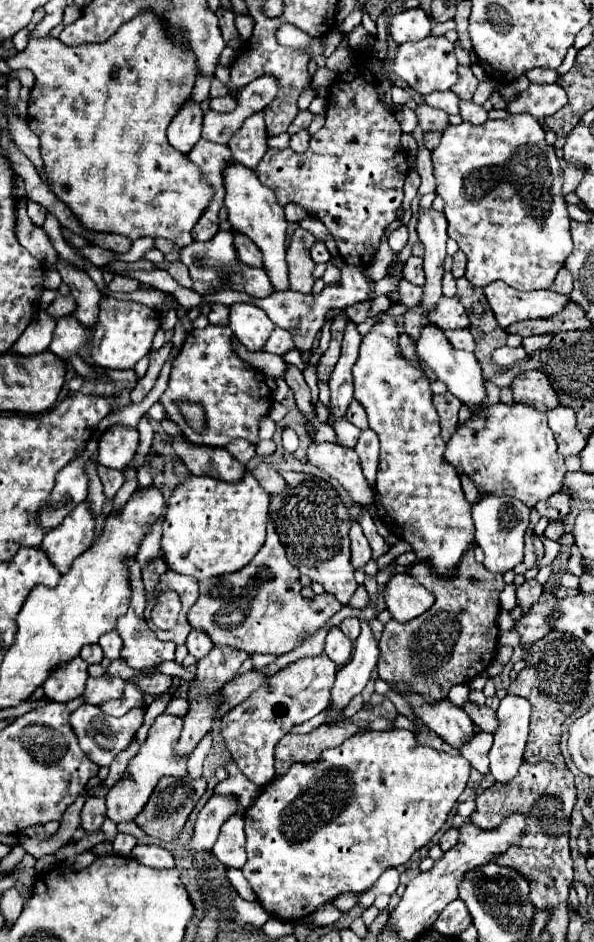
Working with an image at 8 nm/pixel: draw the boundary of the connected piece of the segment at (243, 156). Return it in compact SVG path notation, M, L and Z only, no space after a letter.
M258 111L250 115L242 129L234 133L228 147L234 155L234 159L250 169L256 169L258 161L264 157L268 145L266 145L266 125L264 125L264 113Z

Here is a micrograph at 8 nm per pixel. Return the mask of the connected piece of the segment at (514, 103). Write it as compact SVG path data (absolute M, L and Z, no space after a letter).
M530 85L524 93L518 93L508 101L508 113L528 113L538 121L554 115L568 101L566 91L554 85Z

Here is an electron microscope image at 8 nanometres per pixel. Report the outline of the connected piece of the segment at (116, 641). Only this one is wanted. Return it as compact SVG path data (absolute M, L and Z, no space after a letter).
M110 631L110 633L104 633L100 637L100 647L104 651L104 657L108 657L110 661L112 659L118 659L120 657L120 635L116 631Z

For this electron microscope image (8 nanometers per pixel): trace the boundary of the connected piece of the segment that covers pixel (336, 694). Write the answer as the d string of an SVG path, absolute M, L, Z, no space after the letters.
M362 621L362 633L354 643L352 657L336 673L336 683L332 687L332 703L330 703L330 707L334 709L332 721L340 719L342 717L340 711L348 705L348 701L366 687L372 669L378 663L378 657L380 657L378 641L368 623Z

